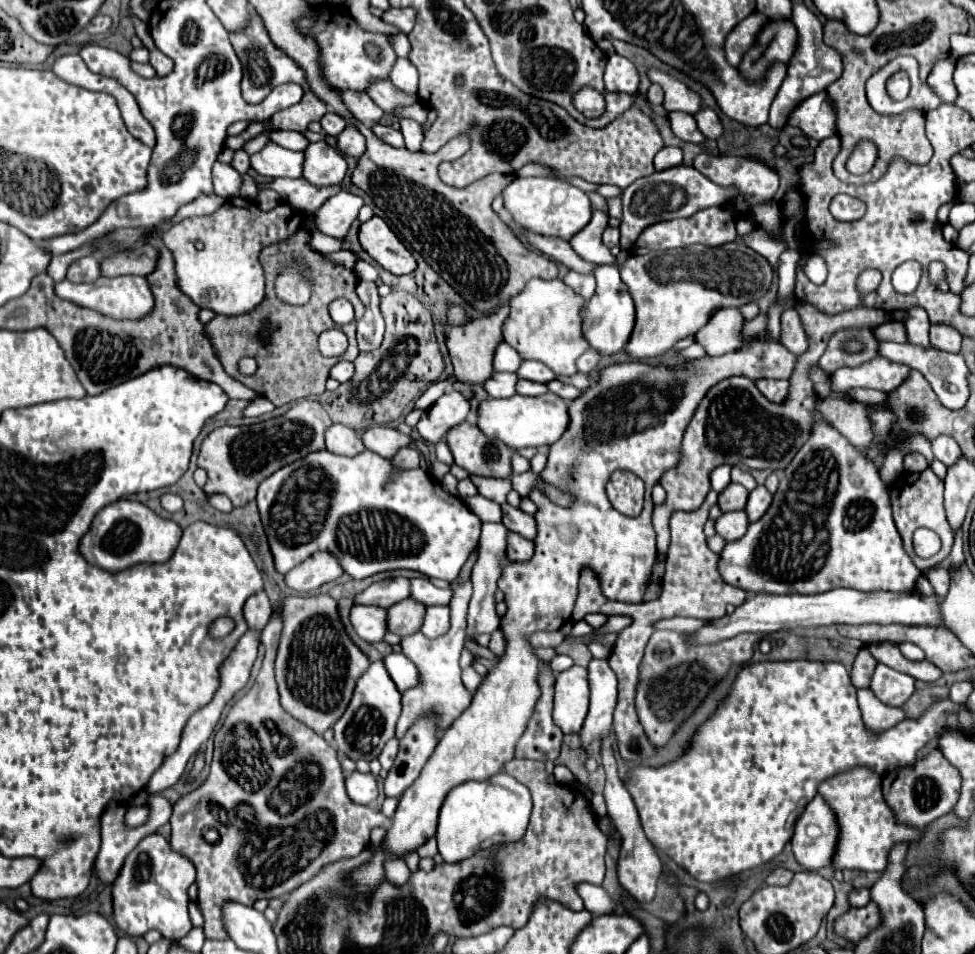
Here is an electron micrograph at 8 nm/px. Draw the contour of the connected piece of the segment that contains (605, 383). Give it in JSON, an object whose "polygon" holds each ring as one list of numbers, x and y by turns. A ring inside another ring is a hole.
{"polygon":[[757,336,751,344,725,356,703,356,679,366,629,362,603,368,597,382,569,404,569,428,549,446,547,464,539,476,545,484,553,484,561,492,575,496,575,502,569,508,561,508,537,488,529,494,537,504,535,554,527,562,505,560,501,578,497,580,497,588,505,594,507,604,499,626,507,640,505,654,475,690,471,706,441,736,421,776,403,792,393,824,385,836,385,852,403,856,419,848,419,844,435,834,439,808,453,786,467,780,487,780,501,772,503,764,513,758,515,744,525,732,525,724,541,696,539,658,529,644,529,636,535,632,555,632,569,620,579,592,579,570,583,566,597,572,603,594,609,600,643,600,657,560,655,530,651,524,651,488,661,480,665,470,681,462,685,428,707,390,717,380,729,376,787,380,795,366,797,356,781,342,769,342,765,336],[615,470,629,470,645,480,645,508,637,518,617,512,605,494,609,474]]}

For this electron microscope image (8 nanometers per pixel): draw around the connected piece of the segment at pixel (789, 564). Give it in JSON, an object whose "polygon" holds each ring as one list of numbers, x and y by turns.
{"polygon":[[820,414,813,418,817,424,813,426,811,438,785,468,769,512,749,524,745,536,729,542,719,554,717,570,721,578,745,592,767,594,819,594,839,586,865,592,909,592,909,588,915,588,921,572,903,550,901,536,893,524,889,484,879,476,879,468,851,446,845,436,831,434,831,426,819,420,823,419]]}

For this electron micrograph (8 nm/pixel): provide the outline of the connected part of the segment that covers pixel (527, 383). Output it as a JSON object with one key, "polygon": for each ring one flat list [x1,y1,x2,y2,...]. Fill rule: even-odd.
{"polygon":[[519,380,517,392,523,396,541,396,547,392,547,386,539,384,539,382,531,382,531,380]]}

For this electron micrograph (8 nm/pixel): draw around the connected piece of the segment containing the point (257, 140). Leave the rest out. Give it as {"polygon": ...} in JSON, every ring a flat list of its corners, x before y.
{"polygon":[[259,134,259,136,255,136,255,138,251,138,245,146,243,146,243,150,247,152,247,154,255,154,255,152,259,152,267,142,265,140,269,140,269,136,265,136,265,134]]}

